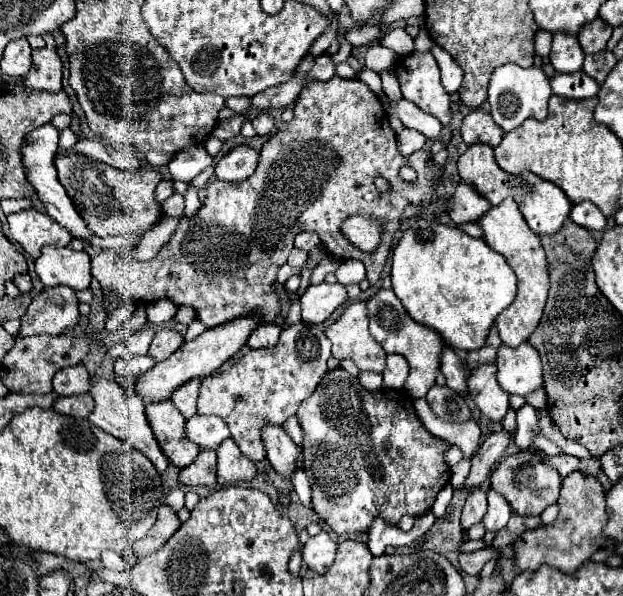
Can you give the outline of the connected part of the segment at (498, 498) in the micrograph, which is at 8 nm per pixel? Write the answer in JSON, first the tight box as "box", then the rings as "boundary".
{"box":[482,491,512,531],"boundary":[[[488,491],[488,511],[482,519],[486,531],[500,531],[508,523],[510,513],[512,513],[512,509],[500,493]]]}

